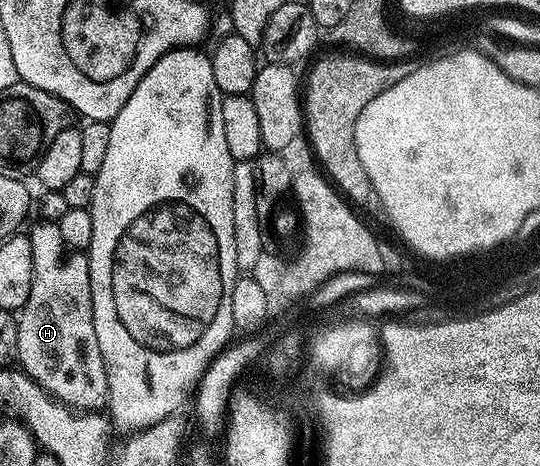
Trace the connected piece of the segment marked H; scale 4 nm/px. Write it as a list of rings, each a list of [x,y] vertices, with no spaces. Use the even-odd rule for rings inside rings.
[[[41,219],[40,224],[36,224],[27,233],[30,238],[30,250],[34,250],[34,282],[30,286],[30,298],[26,298],[26,306],[21,308],[16,321],[18,330],[18,342],[16,343],[16,356],[20,360],[19,367],[38,386],[42,386],[44,391],[54,400],[59,400],[61,404],[67,404],[73,410],[100,410],[105,407],[108,399],[108,370],[104,367],[104,359],[98,350],[98,338],[94,334],[94,314],[92,313],[92,295],[90,294],[90,270],[88,269],[88,257],[84,254],[66,254],[64,243],[62,242],[62,230],[59,223],[51,220]]]

